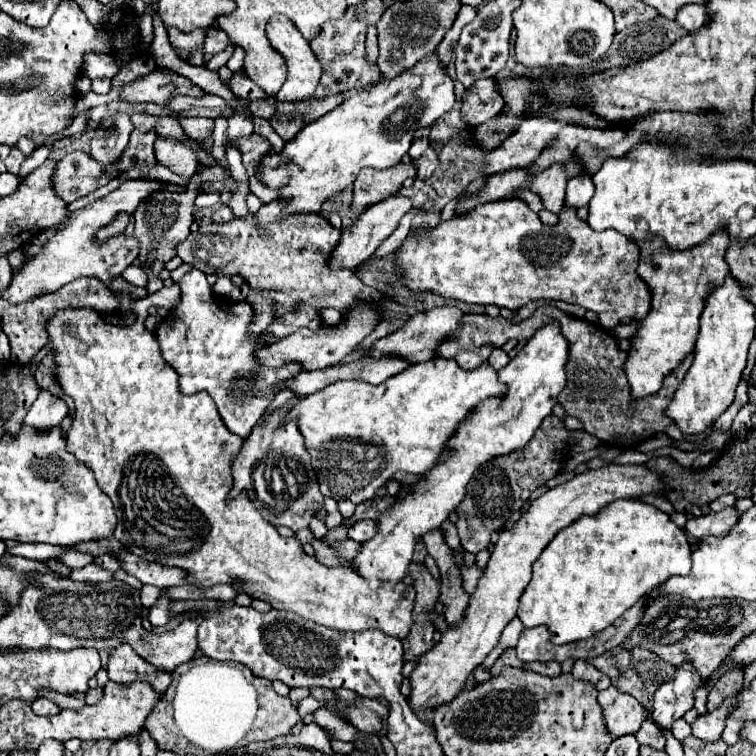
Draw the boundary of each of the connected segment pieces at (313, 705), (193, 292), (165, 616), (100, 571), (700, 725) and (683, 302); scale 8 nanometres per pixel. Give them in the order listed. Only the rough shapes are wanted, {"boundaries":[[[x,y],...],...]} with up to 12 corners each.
{"boundaries":[[[308,696],[298,704],[300,717],[313,713],[323,706]],[[193,268],[155,330],[183,394],[247,438],[299,364],[259,368],[253,306]],[[161,594],[151,606],[149,622],[165,626],[171,620],[171,598]],[[87,564],[71,570],[67,578],[75,582],[111,580],[113,572]],[[731,696],[715,712],[697,716],[693,734],[705,742],[719,740],[725,720],[737,706]],[[727,232],[671,252],[639,246],[651,288],[631,338],[633,398],[693,352],[703,302],[729,272]]]}

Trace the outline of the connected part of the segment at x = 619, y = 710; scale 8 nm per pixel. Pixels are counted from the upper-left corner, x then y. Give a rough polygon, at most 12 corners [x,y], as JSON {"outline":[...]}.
{"outline":[[615,686],[599,692],[613,738],[635,734],[651,710]]}

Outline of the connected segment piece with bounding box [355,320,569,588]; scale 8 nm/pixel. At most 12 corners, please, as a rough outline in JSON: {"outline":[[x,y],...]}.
{"outline":[[559,324],[499,370],[509,386],[461,422],[453,456],[379,518],[355,556],[373,588],[459,506],[473,472],[523,448],[567,384]]}

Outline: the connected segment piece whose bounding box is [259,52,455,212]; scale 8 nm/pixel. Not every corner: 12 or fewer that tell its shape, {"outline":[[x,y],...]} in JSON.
{"outline":[[431,52],[309,122],[259,176],[319,212],[453,104]]}

